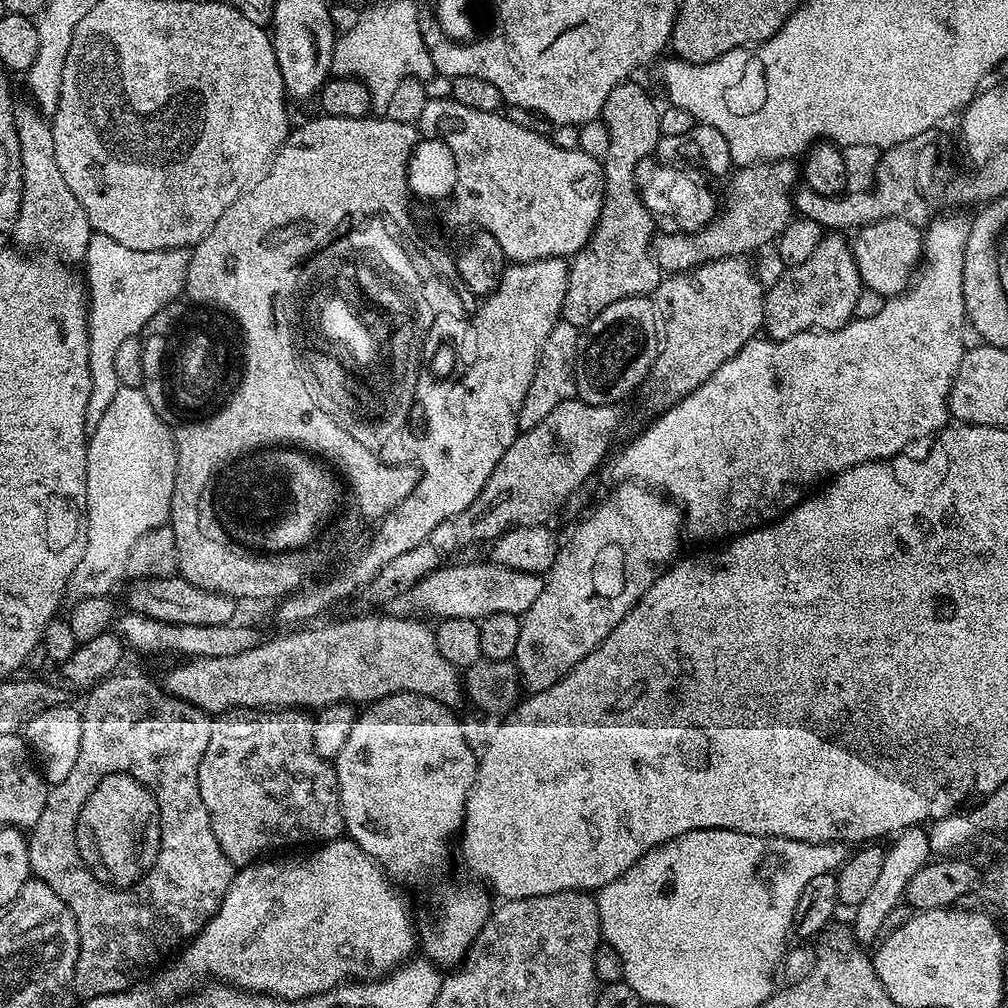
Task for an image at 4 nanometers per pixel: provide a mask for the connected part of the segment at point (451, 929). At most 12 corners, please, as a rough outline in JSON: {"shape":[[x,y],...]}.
{"shape":[[479,883],[446,885],[418,916],[419,951],[459,965],[490,915]]}

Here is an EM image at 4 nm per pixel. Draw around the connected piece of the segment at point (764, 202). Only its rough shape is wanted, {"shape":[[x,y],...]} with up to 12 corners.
{"shape":[[792,160],[737,167],[704,228],[657,235],[668,274],[769,247],[794,216]]}

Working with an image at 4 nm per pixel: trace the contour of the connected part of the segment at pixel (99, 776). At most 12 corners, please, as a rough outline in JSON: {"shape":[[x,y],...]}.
{"shape":[[93,684],[26,836],[76,919],[72,990],[127,992],[234,865],[198,790],[213,717]]}

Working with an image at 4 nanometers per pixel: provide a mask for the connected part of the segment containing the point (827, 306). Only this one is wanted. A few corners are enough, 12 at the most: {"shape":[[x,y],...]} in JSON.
{"shape":[[825,235],[764,298],[785,340],[853,319],[862,285],[852,244]]}

